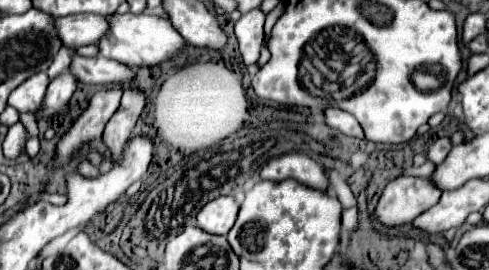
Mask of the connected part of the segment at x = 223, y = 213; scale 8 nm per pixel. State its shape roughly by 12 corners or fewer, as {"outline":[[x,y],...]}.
{"outline":[[218,197],[198,211],[198,227],[226,235],[236,221],[232,197]]}

